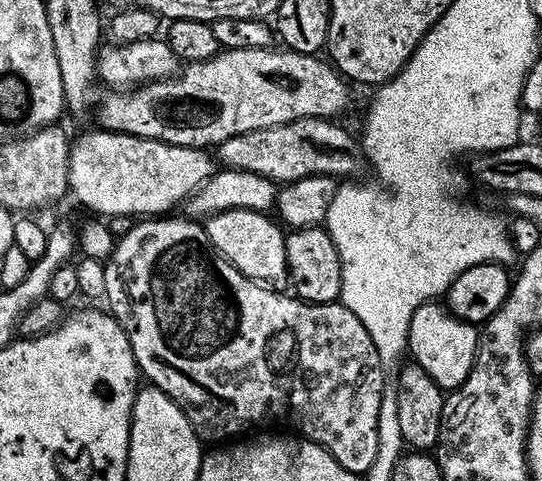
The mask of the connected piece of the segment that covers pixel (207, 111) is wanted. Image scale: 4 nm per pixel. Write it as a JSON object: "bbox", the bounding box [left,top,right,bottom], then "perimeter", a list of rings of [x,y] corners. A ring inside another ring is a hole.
{"bbox":[99,47,351,149],"perimeter":[[[281,47],[219,51],[206,61],[188,62],[176,75],[164,77],[162,81],[149,81],[132,91],[110,92],[110,97],[106,101],[104,98],[99,105],[101,121],[105,124],[102,126],[114,133],[129,133],[132,137],[165,141],[168,145],[205,149],[223,144],[231,139],[231,135],[243,135],[247,131],[259,131],[263,127],[275,127],[295,119],[337,119],[349,105],[351,85],[328,60],[321,59],[312,53],[294,53]]]}

